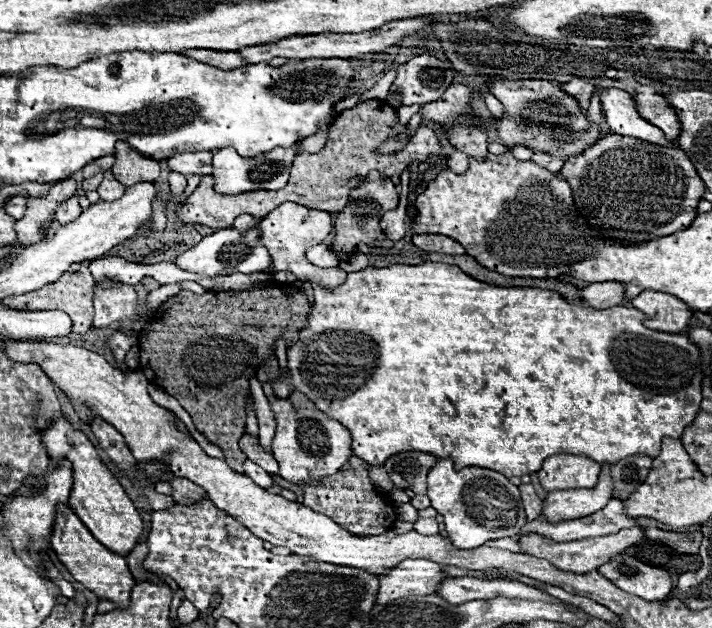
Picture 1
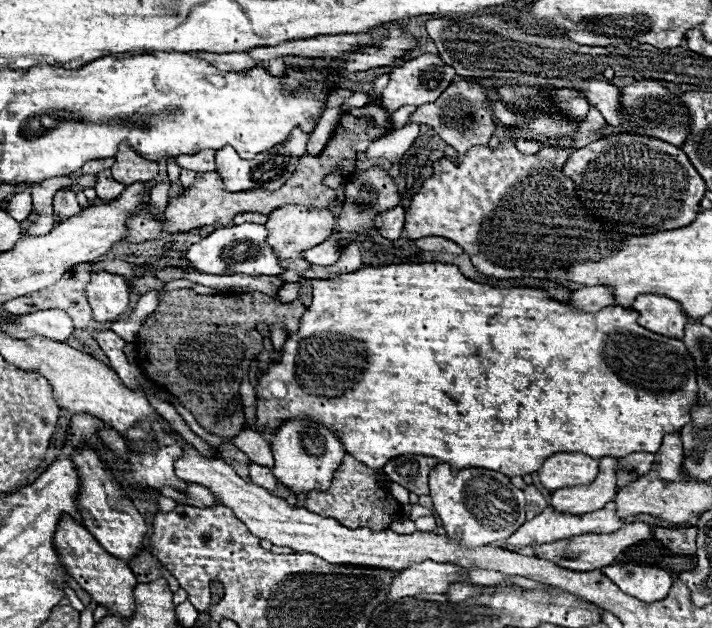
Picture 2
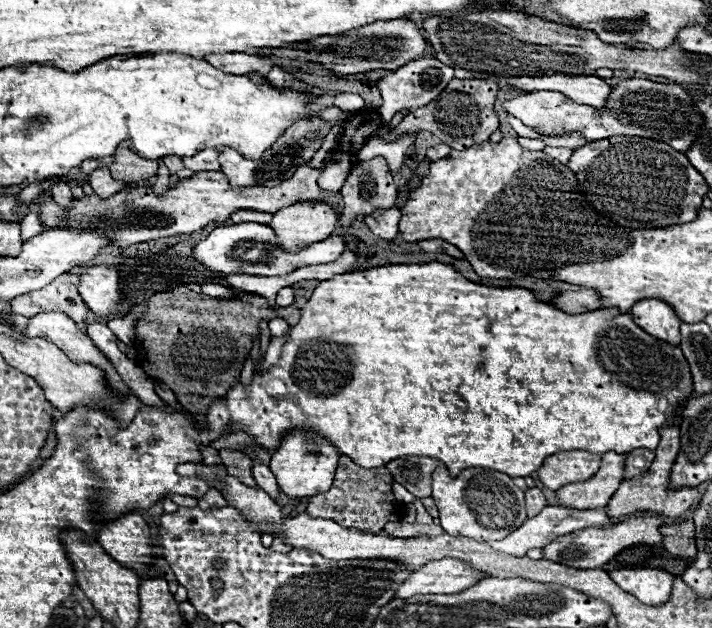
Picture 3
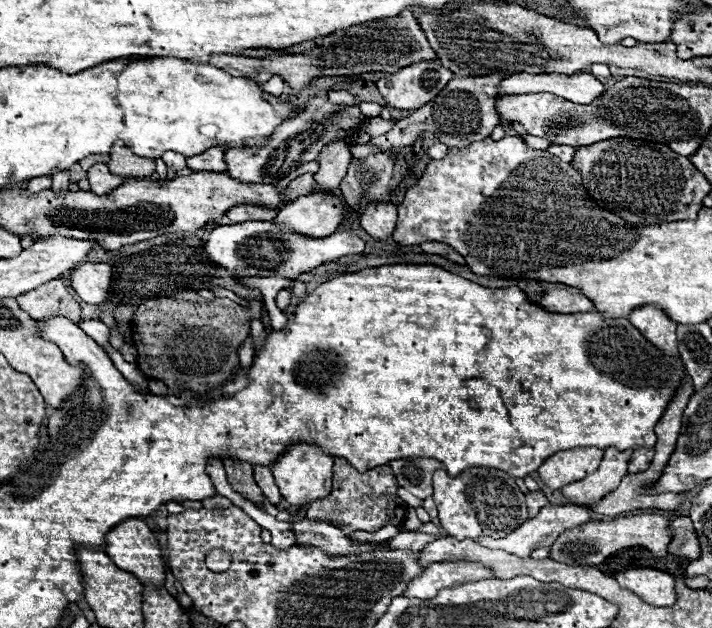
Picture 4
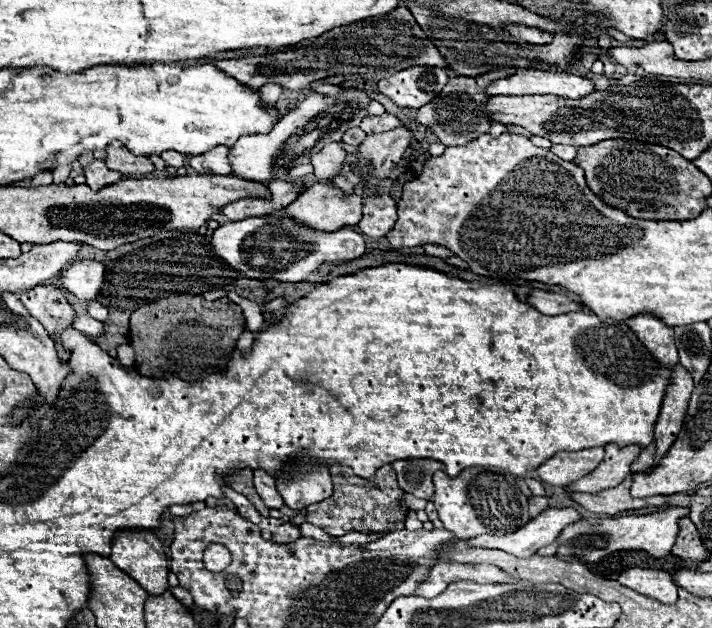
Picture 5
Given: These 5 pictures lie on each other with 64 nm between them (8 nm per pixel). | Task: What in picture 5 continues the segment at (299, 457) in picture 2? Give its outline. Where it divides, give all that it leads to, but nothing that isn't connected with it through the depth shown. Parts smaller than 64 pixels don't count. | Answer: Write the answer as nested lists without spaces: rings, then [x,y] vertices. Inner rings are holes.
[[[304,458],[302,464],[288,468],[290,480],[278,478],[276,486],[284,498],[284,504],[292,510],[302,510],[310,504],[322,502],[324,498],[332,496],[332,482],[330,472],[324,466],[314,466]]]

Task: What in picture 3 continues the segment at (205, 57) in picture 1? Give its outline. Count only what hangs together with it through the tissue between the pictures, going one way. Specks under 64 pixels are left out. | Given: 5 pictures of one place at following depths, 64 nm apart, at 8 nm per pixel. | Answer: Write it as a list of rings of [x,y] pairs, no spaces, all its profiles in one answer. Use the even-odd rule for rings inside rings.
[[[228,52],[228,54],[208,54],[206,60],[226,72],[226,74],[236,74],[236,76],[246,76],[246,74],[260,74],[262,78],[266,78],[266,74],[274,68],[280,66],[280,62],[274,62],[270,58],[258,58],[258,56],[250,56],[250,54],[242,54],[242,52]]]

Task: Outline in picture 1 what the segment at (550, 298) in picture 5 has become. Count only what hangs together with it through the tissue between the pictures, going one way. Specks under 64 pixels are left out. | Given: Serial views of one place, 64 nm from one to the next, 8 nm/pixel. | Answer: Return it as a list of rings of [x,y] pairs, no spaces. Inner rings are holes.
[[[618,282],[590,284],[590,286],[586,286],[580,292],[580,300],[584,304],[588,304],[590,308],[594,308],[594,310],[626,304],[626,300],[624,300],[624,286],[618,284]]]

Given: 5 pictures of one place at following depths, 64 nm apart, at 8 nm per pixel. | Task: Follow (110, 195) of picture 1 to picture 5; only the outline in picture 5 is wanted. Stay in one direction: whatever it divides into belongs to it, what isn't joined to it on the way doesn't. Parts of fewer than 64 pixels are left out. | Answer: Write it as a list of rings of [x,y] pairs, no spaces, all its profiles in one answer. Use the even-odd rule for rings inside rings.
[[[94,160],[88,166],[84,166],[84,176],[86,176],[86,184],[92,190],[100,190],[108,184],[114,184],[114,182],[122,180],[122,174],[106,168],[106,164],[102,160]]]

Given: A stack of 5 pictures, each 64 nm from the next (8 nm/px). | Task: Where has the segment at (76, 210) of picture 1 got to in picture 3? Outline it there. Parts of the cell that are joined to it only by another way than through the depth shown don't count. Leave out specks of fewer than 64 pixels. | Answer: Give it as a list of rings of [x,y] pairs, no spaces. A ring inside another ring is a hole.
[[[58,182],[56,186],[50,188],[52,192],[52,198],[60,204],[60,206],[68,206],[70,200],[72,200],[72,192],[70,192],[70,186],[66,182]]]

